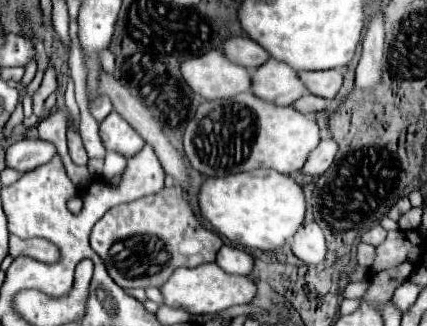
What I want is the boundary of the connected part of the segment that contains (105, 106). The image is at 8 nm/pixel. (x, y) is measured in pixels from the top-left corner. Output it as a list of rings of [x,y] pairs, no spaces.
[[[105,96],[105,98],[99,98],[97,102],[93,102],[91,114],[93,114],[93,118],[95,118],[97,122],[101,122],[111,110],[113,110],[113,104],[111,104],[111,100]]]

